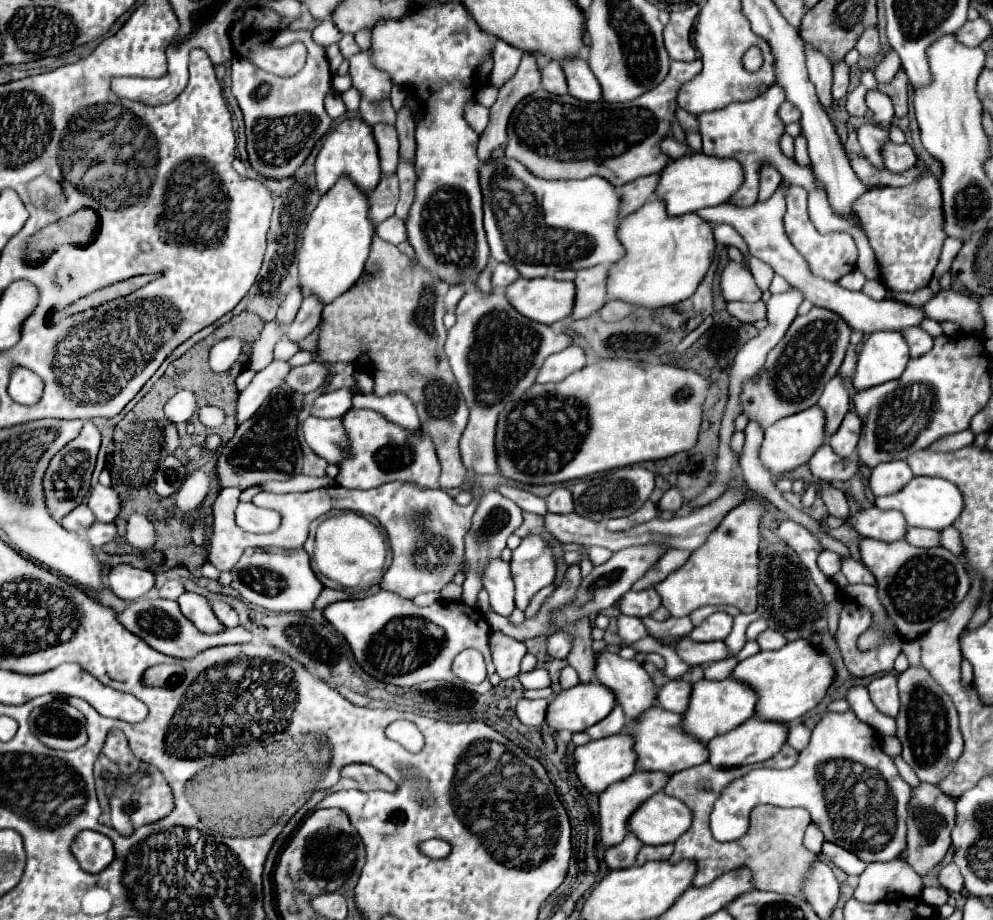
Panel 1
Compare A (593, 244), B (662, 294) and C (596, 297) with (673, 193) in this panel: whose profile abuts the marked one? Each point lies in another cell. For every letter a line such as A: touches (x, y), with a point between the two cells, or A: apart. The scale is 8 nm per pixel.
A: apart
B: touches (671, 214)
C: apart

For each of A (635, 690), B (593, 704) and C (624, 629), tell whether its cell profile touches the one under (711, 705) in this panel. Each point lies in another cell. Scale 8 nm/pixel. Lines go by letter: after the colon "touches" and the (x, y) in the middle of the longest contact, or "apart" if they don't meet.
A: apart
B: apart
C: apart

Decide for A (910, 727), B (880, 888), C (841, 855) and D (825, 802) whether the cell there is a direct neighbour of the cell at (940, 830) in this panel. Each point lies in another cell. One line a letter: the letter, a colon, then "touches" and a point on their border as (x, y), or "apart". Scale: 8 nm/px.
A: touches (930, 783)
B: touches (913, 868)
C: apart
D: touches (906, 819)

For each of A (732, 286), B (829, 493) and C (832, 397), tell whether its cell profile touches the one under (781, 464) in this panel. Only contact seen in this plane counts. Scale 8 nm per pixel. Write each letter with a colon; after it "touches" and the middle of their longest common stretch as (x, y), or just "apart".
A: apart
B: apart
C: touches (825, 418)

